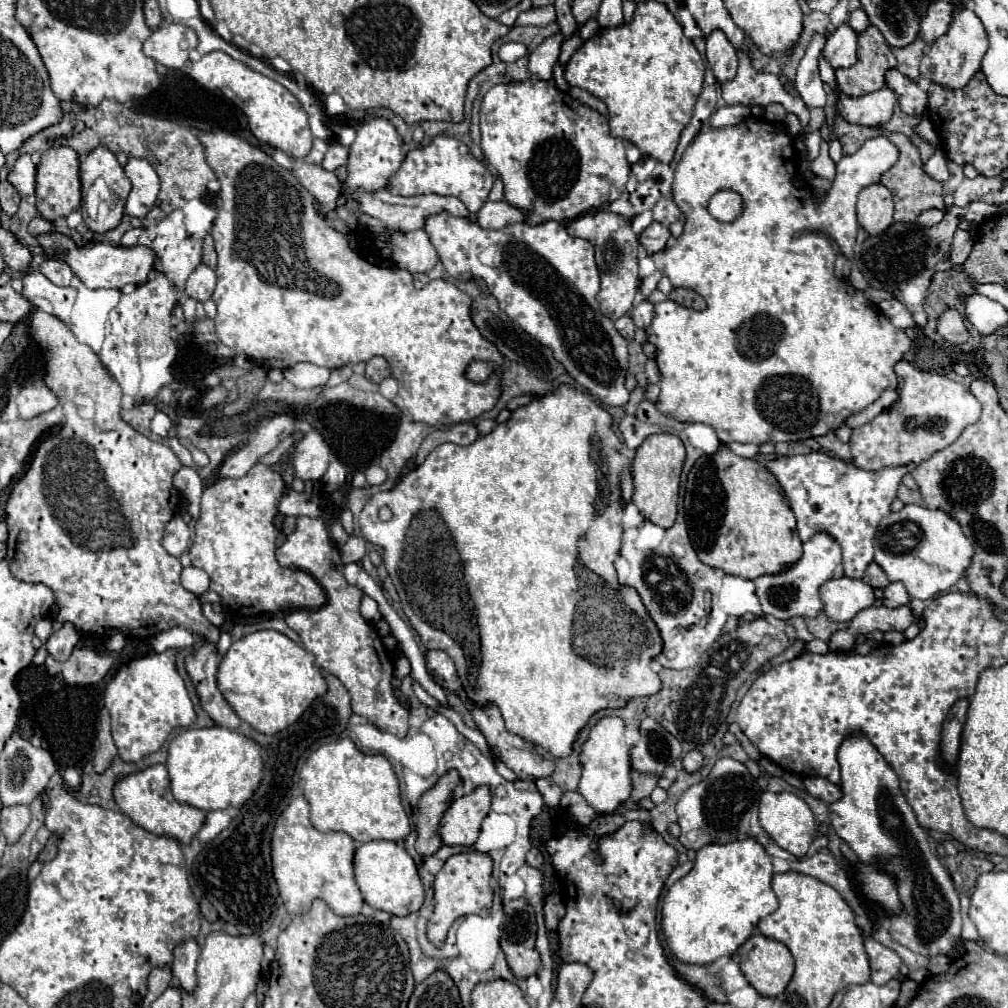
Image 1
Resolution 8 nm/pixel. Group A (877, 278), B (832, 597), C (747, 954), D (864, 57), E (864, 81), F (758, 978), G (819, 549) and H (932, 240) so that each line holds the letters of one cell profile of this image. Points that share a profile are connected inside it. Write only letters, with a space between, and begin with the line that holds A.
A H
B
C F
D E
G

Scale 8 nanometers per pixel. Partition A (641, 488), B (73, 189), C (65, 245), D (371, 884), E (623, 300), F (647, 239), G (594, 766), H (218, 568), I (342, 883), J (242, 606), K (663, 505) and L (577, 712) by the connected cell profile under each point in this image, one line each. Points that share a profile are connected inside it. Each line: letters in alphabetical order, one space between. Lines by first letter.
A K
B
C
D
E
F
G
H J
I
L

